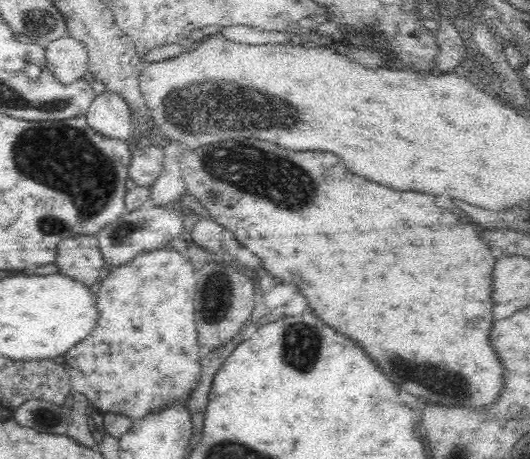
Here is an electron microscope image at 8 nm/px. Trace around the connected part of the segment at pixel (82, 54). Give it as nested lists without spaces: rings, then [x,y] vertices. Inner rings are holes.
[[[70,36],[48,43],[46,47],[46,66],[56,80],[63,84],[74,83],[77,79],[89,77],[88,51],[85,43]]]

